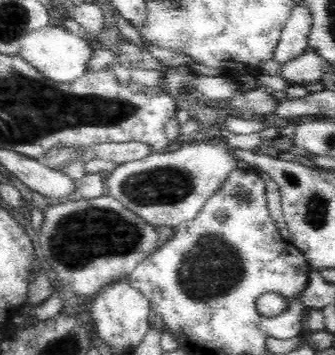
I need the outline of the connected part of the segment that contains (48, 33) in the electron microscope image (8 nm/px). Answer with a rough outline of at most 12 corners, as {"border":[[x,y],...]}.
{"border":[[62,25],[26,34],[18,54],[44,77],[72,83],[93,48]]}

